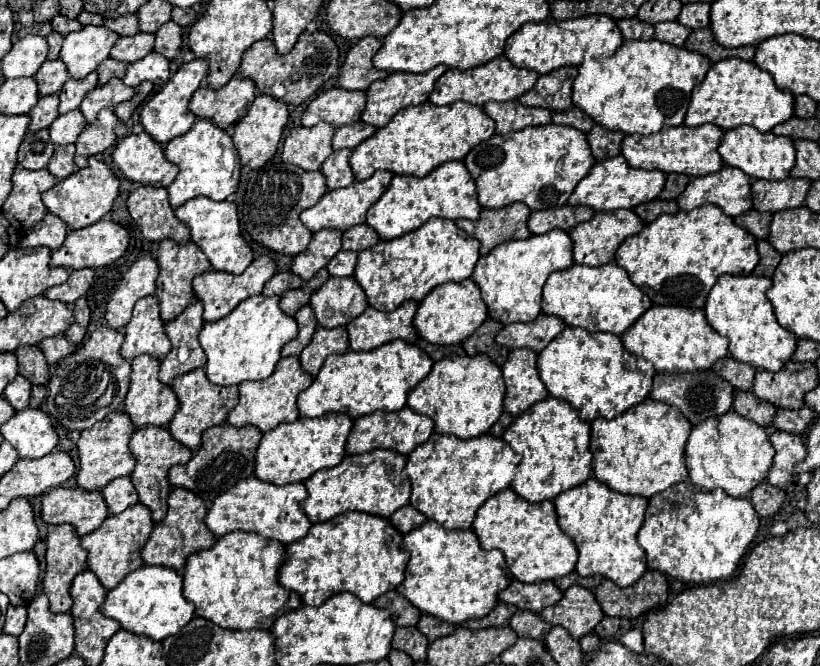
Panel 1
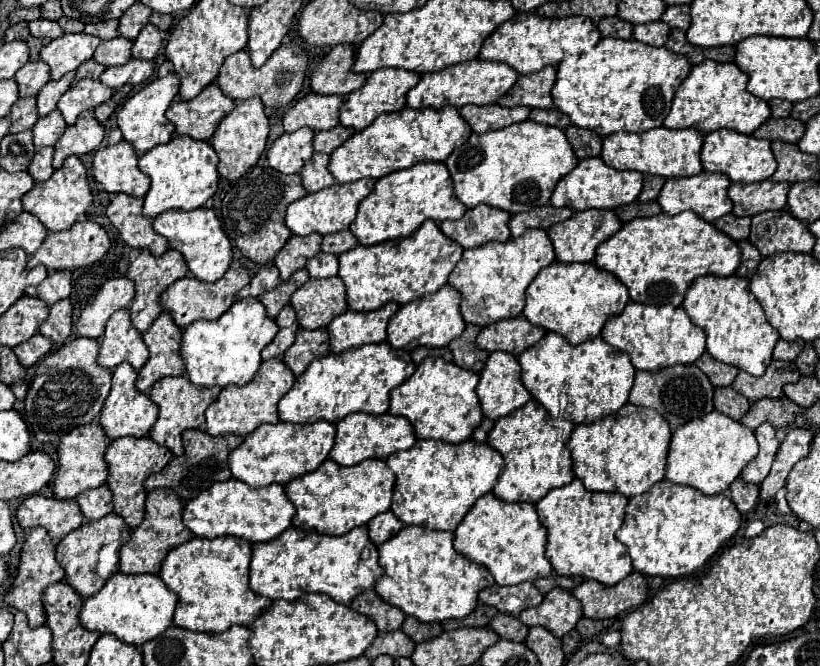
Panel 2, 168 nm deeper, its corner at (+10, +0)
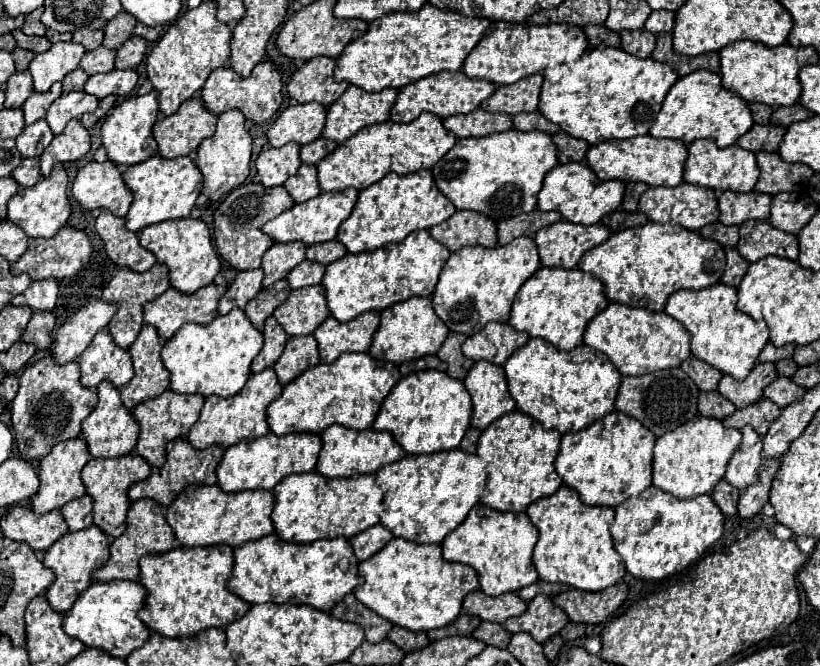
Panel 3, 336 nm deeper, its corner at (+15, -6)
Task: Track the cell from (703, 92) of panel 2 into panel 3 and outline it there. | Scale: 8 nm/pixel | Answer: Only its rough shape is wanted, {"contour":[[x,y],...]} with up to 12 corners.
{"contour":[[697,70],[667,92],[649,136],[727,148],[753,126],[717,74]]}

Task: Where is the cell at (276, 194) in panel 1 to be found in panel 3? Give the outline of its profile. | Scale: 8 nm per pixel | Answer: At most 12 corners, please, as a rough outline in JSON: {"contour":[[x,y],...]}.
{"contour":[[251,182],[213,214],[213,242],[237,270],[259,268],[261,226],[295,202]]}

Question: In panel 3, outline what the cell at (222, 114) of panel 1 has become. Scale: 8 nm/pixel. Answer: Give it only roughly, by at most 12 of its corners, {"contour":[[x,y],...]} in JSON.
{"contour":[[201,98],[159,118],[159,156],[193,156],[217,118]]}

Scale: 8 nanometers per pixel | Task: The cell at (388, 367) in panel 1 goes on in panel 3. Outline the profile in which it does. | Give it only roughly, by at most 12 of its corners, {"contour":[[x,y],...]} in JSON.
{"contour":[[343,354],[289,382],[269,430],[365,430],[399,368]]}

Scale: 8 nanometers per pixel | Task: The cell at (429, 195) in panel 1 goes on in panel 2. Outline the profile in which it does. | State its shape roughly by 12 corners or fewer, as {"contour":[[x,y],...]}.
{"contour":[[444,162],[380,178],[350,232],[406,238],[424,220],[458,220]]}

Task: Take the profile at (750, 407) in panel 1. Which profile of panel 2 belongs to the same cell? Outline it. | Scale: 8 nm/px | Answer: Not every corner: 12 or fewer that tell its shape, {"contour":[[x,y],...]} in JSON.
{"contour":[[716,388],[714,406],[734,420],[750,410],[742,394]]}

